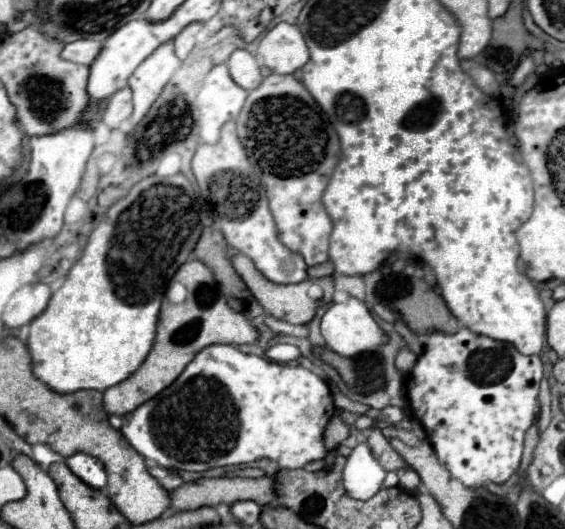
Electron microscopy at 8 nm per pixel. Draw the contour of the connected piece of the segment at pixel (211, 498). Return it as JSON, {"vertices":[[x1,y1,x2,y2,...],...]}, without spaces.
{"vertices":[[221,477,221,479,199,479,193,483,183,483,183,487,169,493,171,511,199,509,203,505,215,507,219,503,237,503,251,499,259,505,275,503,275,489,271,477,243,479,243,477]]}

